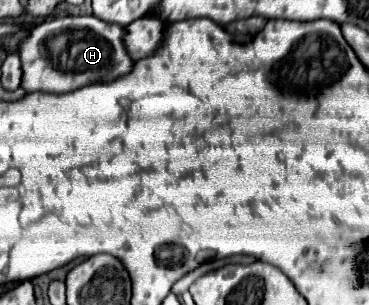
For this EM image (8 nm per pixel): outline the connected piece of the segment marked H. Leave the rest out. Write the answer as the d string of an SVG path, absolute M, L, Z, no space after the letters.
M64 16L30 28L18 48L22 60L22 88L26 92L66 94L76 88L110 82L132 70L132 60L120 44L124 28L98 20L96 16Z

